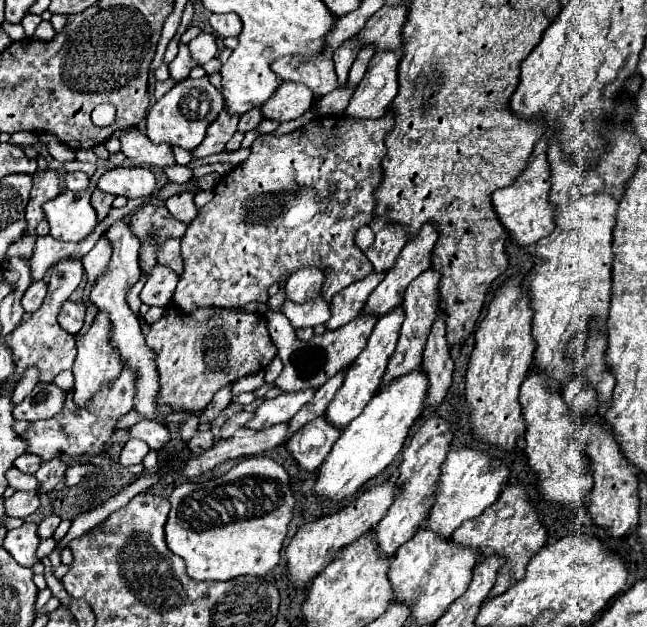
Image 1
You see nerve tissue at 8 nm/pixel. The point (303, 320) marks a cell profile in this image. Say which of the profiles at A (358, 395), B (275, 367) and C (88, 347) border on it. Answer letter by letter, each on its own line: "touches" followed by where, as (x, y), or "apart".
A: apart
B: apart
C: apart

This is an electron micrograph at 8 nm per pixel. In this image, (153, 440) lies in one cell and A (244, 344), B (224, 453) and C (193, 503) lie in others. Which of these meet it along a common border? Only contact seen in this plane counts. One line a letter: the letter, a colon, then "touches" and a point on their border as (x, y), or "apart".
A: apart
B: apart
C: apart

